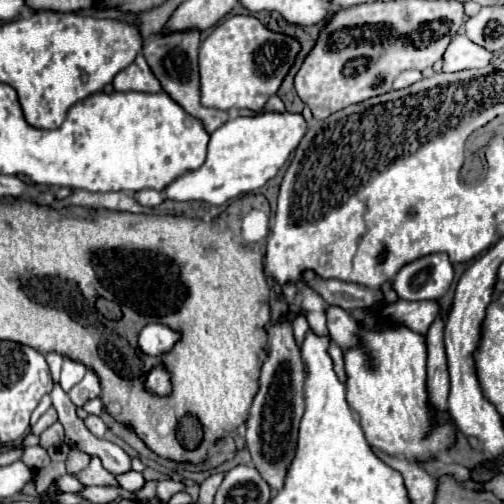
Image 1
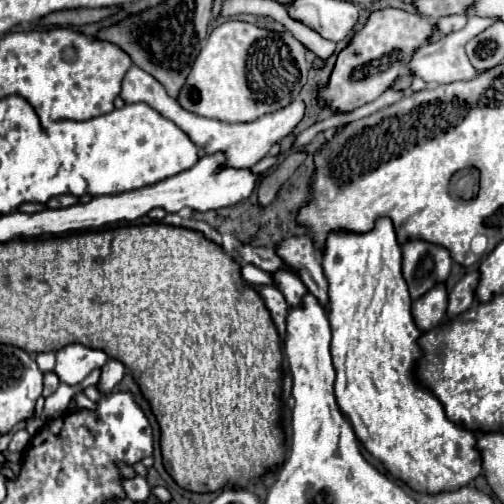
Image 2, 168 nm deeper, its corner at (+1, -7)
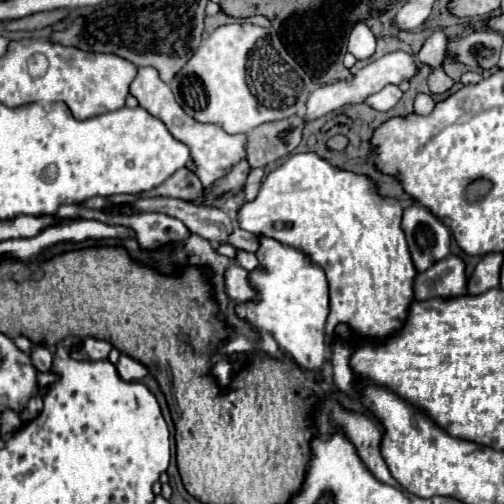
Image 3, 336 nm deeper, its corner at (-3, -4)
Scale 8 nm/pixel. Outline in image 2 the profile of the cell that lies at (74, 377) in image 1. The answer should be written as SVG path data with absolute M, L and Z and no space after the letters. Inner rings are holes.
M79 343L67 345L57 351L55 375L67 385L79 385L93 369L107 363L107 355L101 349L91 349Z

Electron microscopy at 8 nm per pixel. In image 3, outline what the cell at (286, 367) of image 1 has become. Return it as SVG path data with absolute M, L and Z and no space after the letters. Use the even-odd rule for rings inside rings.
M231 264L231 268L227 270L227 294L239 302L245 300L253 300L253 296L257 296L257 292L253 292L253 286L249 284L249 272L237 264Z

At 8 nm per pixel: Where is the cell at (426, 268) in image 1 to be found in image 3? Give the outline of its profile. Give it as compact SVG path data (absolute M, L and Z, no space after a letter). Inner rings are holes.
M419 204L407 206L403 212L401 228L407 236L409 252L417 272L425 272L437 260L449 256L449 230L427 208Z

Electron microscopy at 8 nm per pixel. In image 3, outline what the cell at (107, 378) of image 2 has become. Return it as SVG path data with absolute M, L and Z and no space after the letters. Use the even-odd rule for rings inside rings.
M125 354L119 356L119 362L115 366L117 366L119 376L123 380L127 380L127 382L129 380L141 380L147 374L147 368L141 362L137 362L137 360L133 360L133 358L125 356Z

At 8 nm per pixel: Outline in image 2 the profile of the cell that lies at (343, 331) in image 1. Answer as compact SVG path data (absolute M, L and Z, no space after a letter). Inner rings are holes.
M309 235L287 237L275 247L275 253L327 307L327 283L321 271L321 255L317 253L313 237L311 239Z

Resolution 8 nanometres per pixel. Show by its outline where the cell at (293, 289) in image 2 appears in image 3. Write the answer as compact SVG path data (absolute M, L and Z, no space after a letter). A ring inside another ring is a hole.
M245 250L239 252L239 256L237 256L237 264L243 266L245 270L249 270L249 272L253 272L253 268L261 268L261 264L257 264L257 256L251 254L251 252L245 252Z

